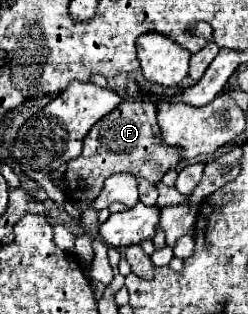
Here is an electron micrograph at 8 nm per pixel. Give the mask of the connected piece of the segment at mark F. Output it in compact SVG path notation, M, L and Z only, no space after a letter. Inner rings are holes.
M137 100L121 102L117 110L101 118L89 130L81 156L67 164L67 172L63 176L65 196L81 206L81 226L85 230L99 228L99 212L93 208L93 202L103 188L103 180L107 180L111 174L129 172L157 184L165 172L177 168L181 162L181 150L177 150L177 146L165 146L165 142L161 142L159 130L155 104Z

